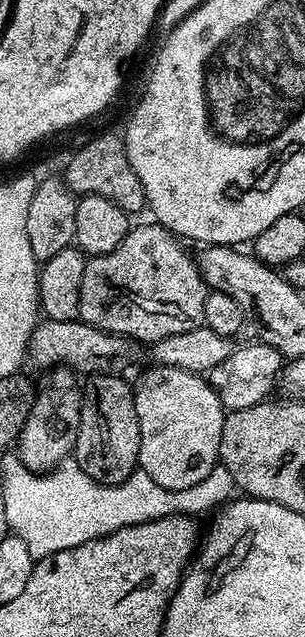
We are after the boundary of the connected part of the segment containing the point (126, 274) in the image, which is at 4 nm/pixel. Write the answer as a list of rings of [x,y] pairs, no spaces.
[[[158,224],[150,225],[151,226],[132,225],[130,229],[128,229],[125,237],[121,240],[121,244],[117,244],[117,248],[113,248],[104,254],[88,257],[86,259],[87,262],[84,261],[82,263],[83,275],[81,275],[81,292],[79,293],[78,321],[89,324],[97,330],[103,330],[106,334],[118,334],[119,337],[126,338],[135,344],[138,344],[138,342],[154,344],[161,340],[165,340],[165,336],[177,336],[177,332],[189,332],[193,328],[203,325],[203,317],[205,316],[205,296],[209,289],[207,283],[203,281],[203,276],[199,273],[194,259],[190,259],[186,252],[183,251],[184,243],[180,241],[176,235],[172,234],[170,230],[166,230],[164,226]]]

